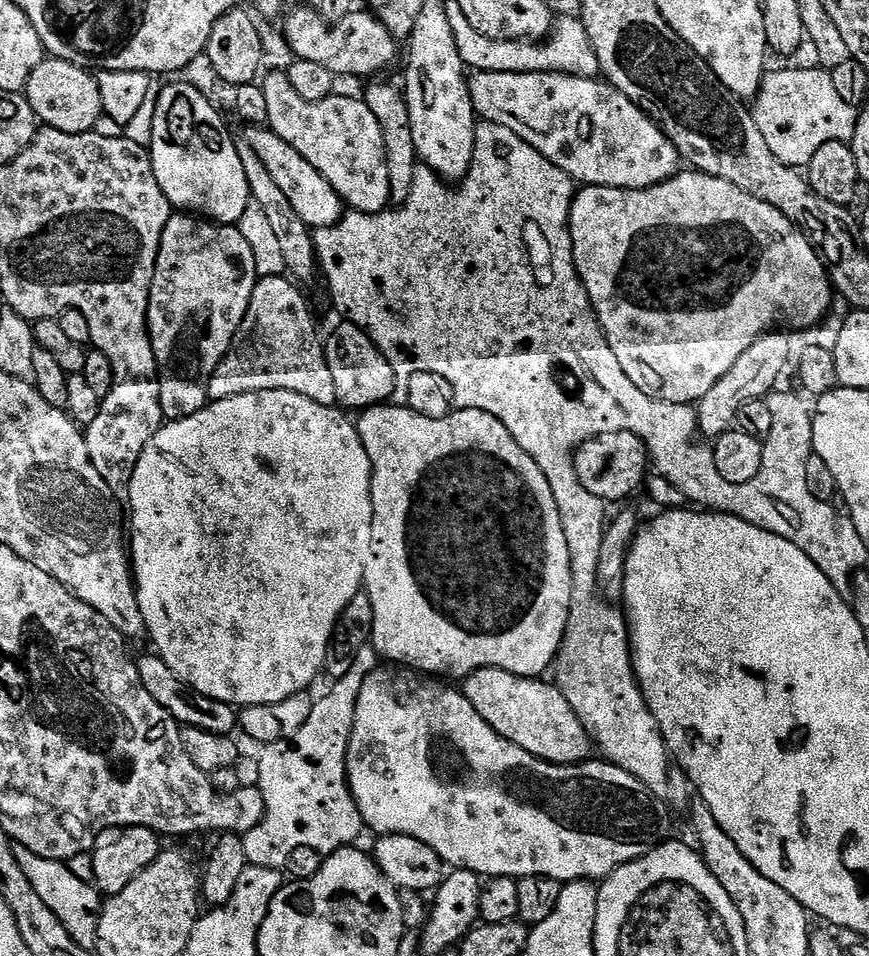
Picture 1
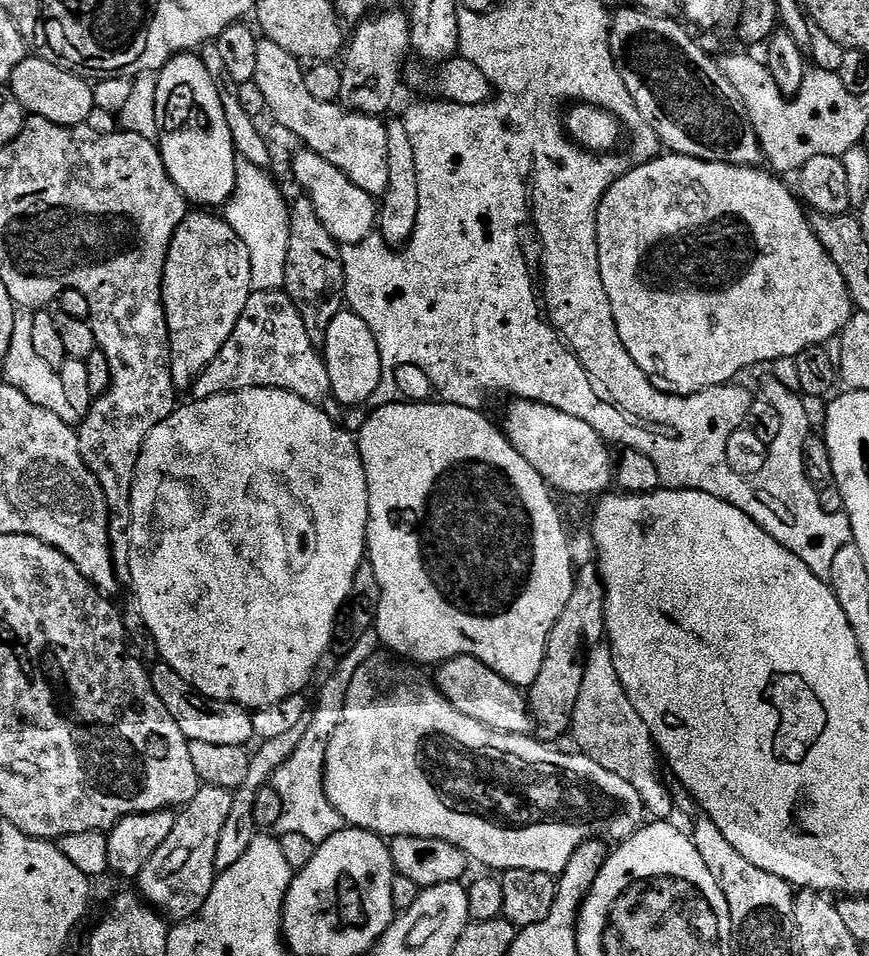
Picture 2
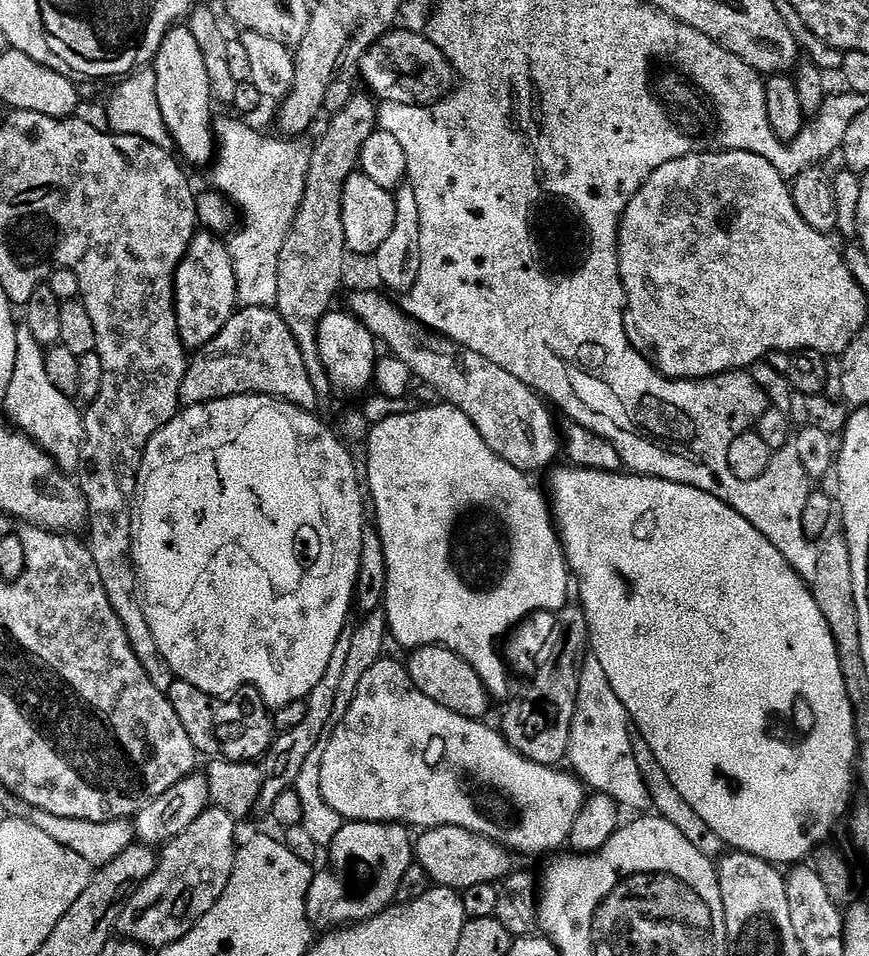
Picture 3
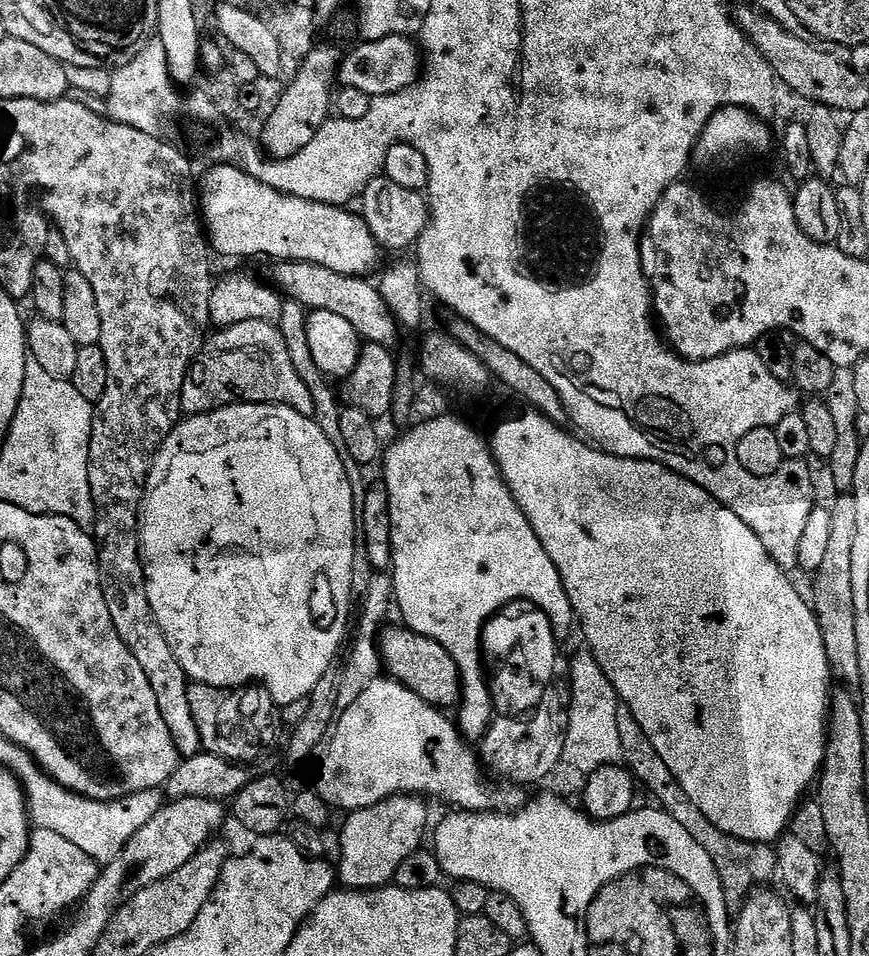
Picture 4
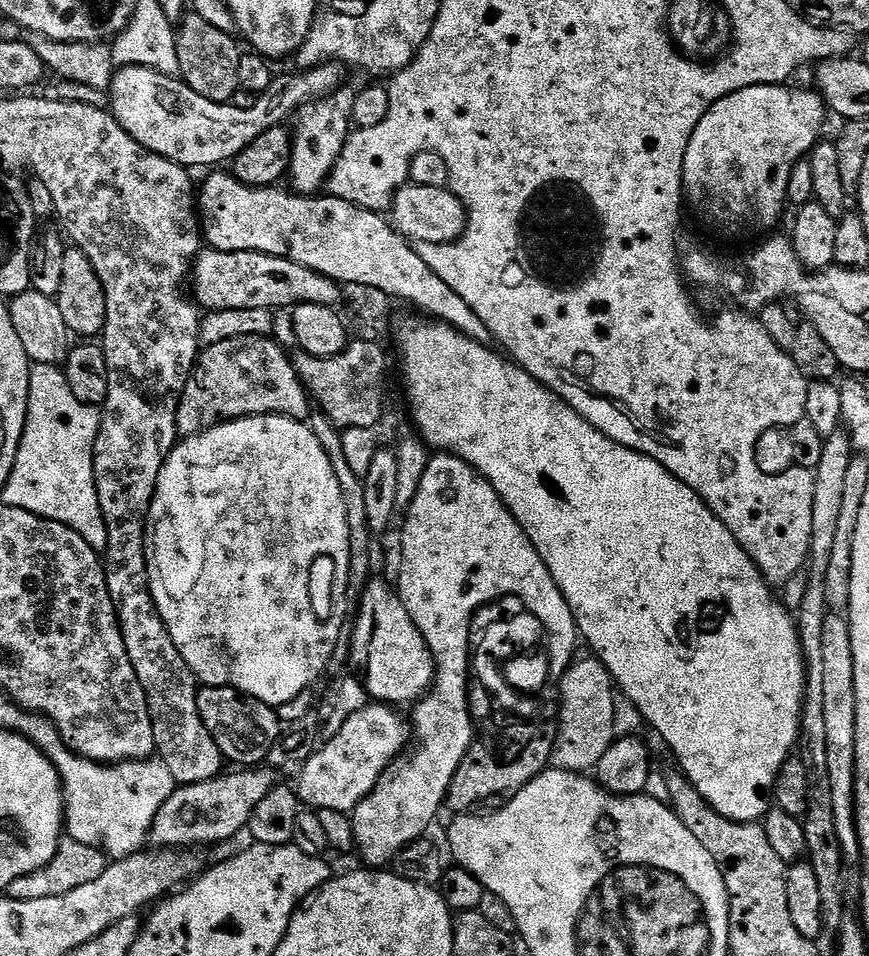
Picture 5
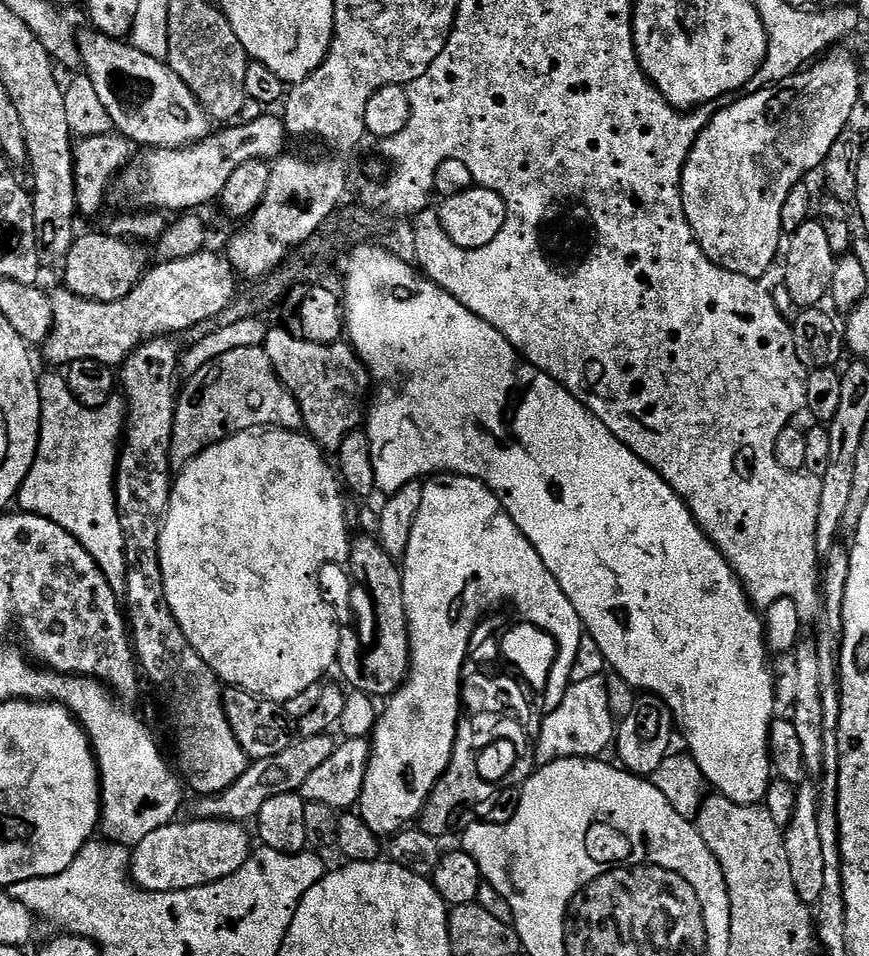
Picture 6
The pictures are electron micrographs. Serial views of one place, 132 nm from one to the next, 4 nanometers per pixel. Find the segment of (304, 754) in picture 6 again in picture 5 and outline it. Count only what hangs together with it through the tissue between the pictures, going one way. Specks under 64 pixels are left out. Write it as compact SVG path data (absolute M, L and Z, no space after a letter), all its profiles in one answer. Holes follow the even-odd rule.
M248 766L243 770L232 771L236 772L229 771L206 782L179 785L176 791L170 794L170 798L166 799L165 804L158 810L157 817L154 818L151 843L157 848L188 850L196 846L192 844L216 844L219 840L228 840L231 836L238 835L240 831L243 833L254 814L254 806L258 806L258 802L266 798L266 794L272 788L277 787L277 773L268 766Z

